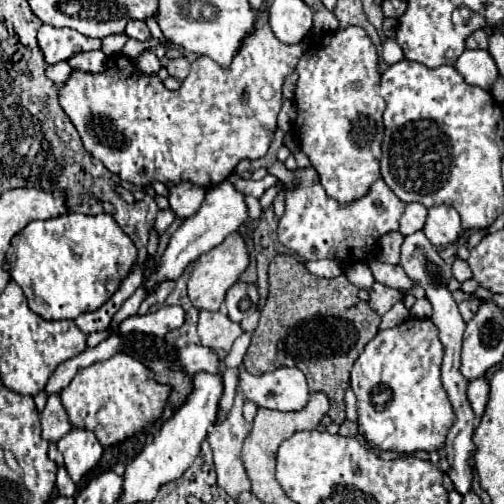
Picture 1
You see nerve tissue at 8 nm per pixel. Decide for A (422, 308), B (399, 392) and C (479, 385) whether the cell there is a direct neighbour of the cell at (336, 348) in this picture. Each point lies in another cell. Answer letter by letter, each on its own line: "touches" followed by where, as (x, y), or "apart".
A: apart
B: touches (359, 355)
C: apart

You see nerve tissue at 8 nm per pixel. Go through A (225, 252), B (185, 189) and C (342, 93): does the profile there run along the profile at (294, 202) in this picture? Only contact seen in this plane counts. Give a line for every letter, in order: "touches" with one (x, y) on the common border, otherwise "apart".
A: apart
B: apart
C: touches (335, 199)

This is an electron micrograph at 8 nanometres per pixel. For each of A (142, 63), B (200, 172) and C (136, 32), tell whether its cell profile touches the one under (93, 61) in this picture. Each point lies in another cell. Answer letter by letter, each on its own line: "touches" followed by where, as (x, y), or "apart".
A: apart
B: touches (91, 71)
C: apart

